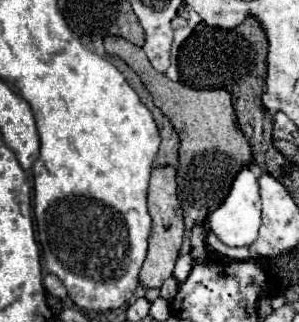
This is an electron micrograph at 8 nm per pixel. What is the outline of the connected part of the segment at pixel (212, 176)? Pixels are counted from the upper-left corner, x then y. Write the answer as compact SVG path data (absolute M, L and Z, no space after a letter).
M106 36L104 48L112 56L120 56L144 82L146 90L150 92L154 104L162 110L162 114L172 122L174 130L180 136L180 166L178 166L178 198L182 204L184 224L186 224L186 240L190 236L190 228L196 222L204 222L214 208L222 204L226 192L238 168L242 164L252 162L250 144L246 142L244 134L236 124L236 114L232 108L232 98L226 90L196 90L180 82L172 82L164 74L156 72L142 48L126 42L118 36Z

